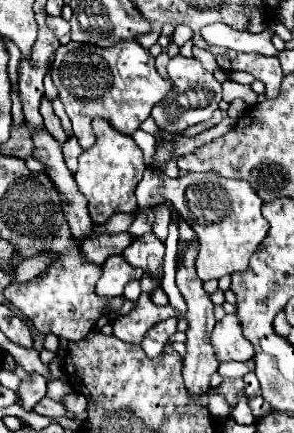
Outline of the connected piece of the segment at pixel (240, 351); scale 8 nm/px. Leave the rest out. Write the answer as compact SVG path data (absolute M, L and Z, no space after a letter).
M227 314L219 320L211 334L211 344L219 352L219 360L239 360L247 362L253 358L253 348L249 340L243 336L243 328L239 328L239 320L235 314Z

